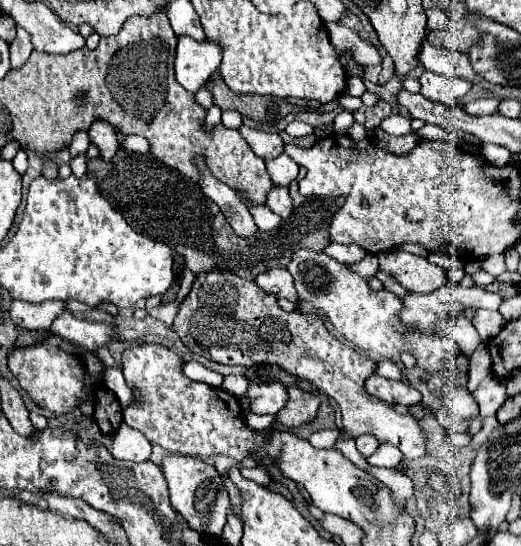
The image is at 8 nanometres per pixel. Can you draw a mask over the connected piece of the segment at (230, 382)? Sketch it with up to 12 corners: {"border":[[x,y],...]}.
{"border":[[226,376],[222,388],[236,398],[248,390],[244,376]]}

